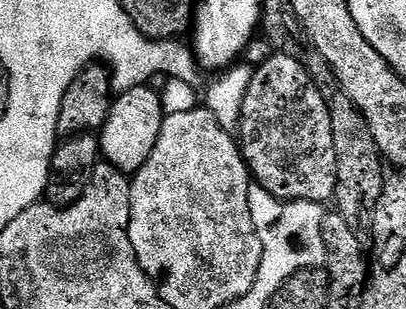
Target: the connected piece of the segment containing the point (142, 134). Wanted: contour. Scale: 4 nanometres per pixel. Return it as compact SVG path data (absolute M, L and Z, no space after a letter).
M147 84L132 88L132 92L118 94L100 126L101 157L127 176L133 176L140 168L144 168L148 156L152 156L152 148L156 148L156 140L160 140L164 109L162 110L162 98L154 88Z

